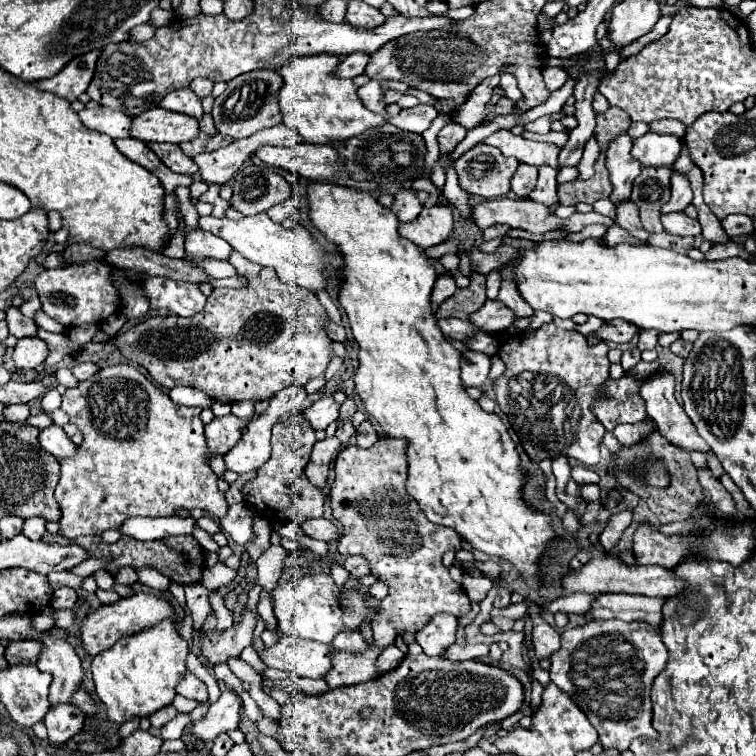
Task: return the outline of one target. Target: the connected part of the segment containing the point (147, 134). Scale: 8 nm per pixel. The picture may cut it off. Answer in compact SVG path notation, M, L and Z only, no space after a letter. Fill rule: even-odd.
M151 108L131 120L131 138L143 142L181 144L197 138L197 134L199 124L195 118L163 108Z

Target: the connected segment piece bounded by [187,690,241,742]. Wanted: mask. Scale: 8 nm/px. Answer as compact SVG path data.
M233 690L221 692L219 700L213 702L207 710L207 714L193 722L187 732L197 738L199 742L211 742L223 732L231 732L239 726L239 708L241 708L241 698Z

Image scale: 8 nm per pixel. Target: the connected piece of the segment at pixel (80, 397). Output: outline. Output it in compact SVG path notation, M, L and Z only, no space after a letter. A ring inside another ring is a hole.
M119 364L119 366L107 366L107 368L101 368L97 370L95 376L91 376L89 380L85 382L79 382L75 388L69 388L65 394L63 394L63 404L61 404L61 410L69 416L69 422L75 424L81 434L83 434L83 444L77 448L77 452L71 456L71 458L63 458L59 460L61 464L61 478L59 478L59 484L55 488L55 498L59 502L59 508L61 508L61 520L59 520L59 534L63 538L77 538L77 536L99 536L103 534L105 530L115 530L119 528L127 518L131 516L173 516L177 508L187 508L187 510L193 510L193 508L201 508L205 510L211 518L219 520L227 514L227 502L225 502L225 494L217 490L217 476L213 474L213 470L209 468L209 464L205 462L205 452L207 452L207 444L205 444L205 434L203 434L203 422L199 418L201 414L201 408L195 406L195 408L189 408L189 406L179 406L175 404L169 394L165 390L161 390L159 386L155 386L153 382L149 382L135 366L131 364Z

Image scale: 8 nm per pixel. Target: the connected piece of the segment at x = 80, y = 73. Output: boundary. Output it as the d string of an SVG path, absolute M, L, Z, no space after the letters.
M89 52L83 54L79 58L73 58L59 74L55 74L53 78L47 80L39 80L33 82L39 90L47 90L53 92L69 102L77 100L89 86L93 72L95 72L95 62L99 58L99 52Z

